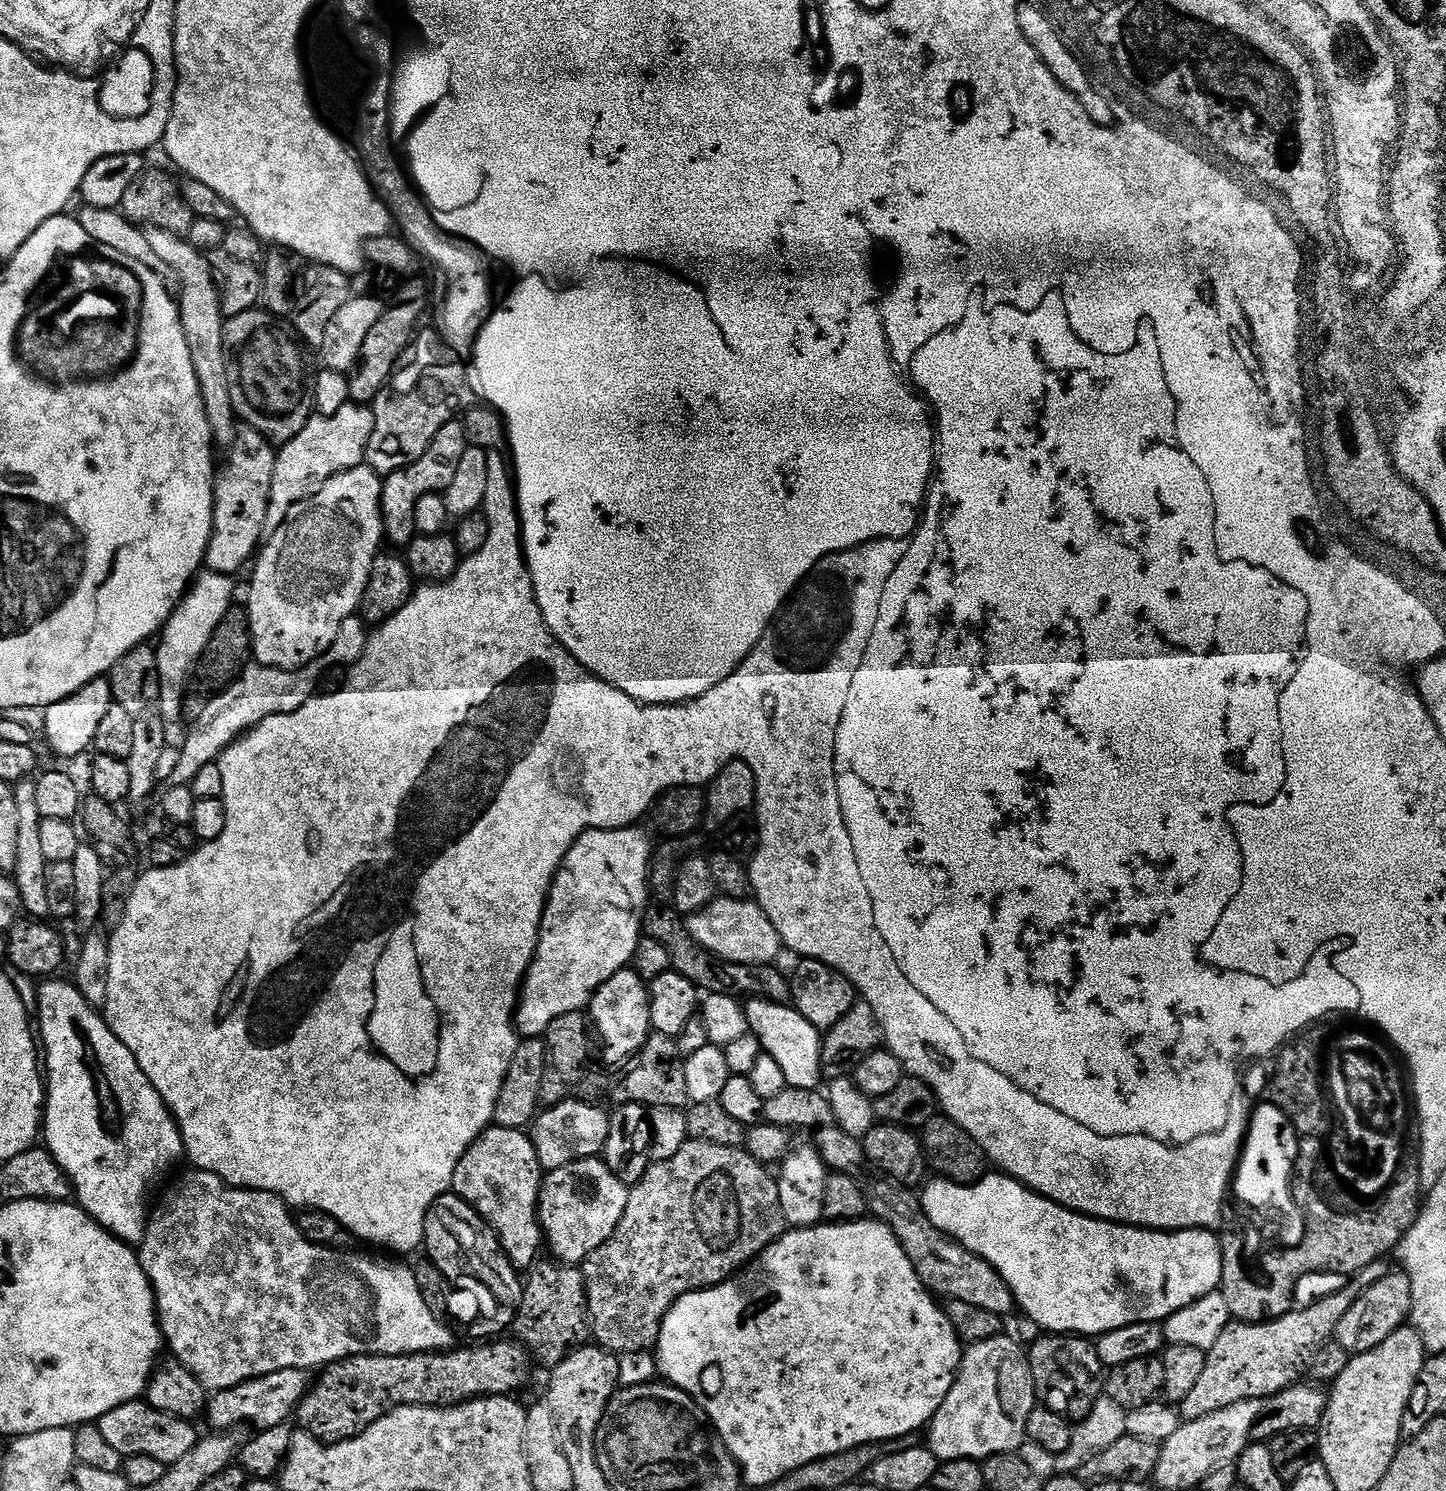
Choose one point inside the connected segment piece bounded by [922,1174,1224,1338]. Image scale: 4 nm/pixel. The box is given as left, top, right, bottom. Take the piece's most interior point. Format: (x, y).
(1071, 1274)

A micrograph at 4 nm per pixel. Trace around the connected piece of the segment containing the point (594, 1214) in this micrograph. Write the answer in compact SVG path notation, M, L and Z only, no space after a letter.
M588 1156L547 1173L540 1185L540 1226L543 1239L552 1247L557 1261L573 1266L583 1265L594 1250L612 1237L622 1214L630 1188L613 1174L603 1159Z

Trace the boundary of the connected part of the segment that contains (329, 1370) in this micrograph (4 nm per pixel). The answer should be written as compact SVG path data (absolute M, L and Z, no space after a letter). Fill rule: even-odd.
M500 1340L497 1344L480 1344L477 1348L457 1347L446 1352L410 1352L406 1356L350 1356L347 1360L337 1360L327 1365L317 1375L321 1375L317 1380L315 1377L294 1413L295 1419L300 1419L299 1427L303 1431L309 1432L323 1444L337 1444L362 1434L371 1424L378 1422L378 1418L405 1404L447 1406L461 1404L464 1400L475 1400L478 1396L516 1394L531 1378L534 1361L523 1344L509 1340Z

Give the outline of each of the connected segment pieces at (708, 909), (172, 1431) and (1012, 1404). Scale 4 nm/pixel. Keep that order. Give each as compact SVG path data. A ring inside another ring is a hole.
M726 895L718 896L700 912L691 913L685 919L685 924L694 942L723 960L753 966L772 966L782 953L780 935L778 930L774 930L774 922L766 918L766 914L752 898L735 900Z
M146 1402L123 1404L110 1410L98 1422L106 1442L118 1450L121 1457L149 1456L158 1458L158 1462L172 1465L194 1450L198 1439L196 1424L191 1420L183 1420L180 1416L171 1416L162 1410L154 1410Z
M1008 1334L990 1338L986 1342L967 1345L960 1357L960 1369L956 1371L954 1386L934 1414L932 1423L927 1425L926 1446L936 1456L937 1461L975 1460L983 1462L989 1456L1006 1456L1019 1453L1026 1442L1027 1423L1031 1412L1038 1407L1038 1397L1034 1378L1030 1370L1027 1351L1019 1348Z

